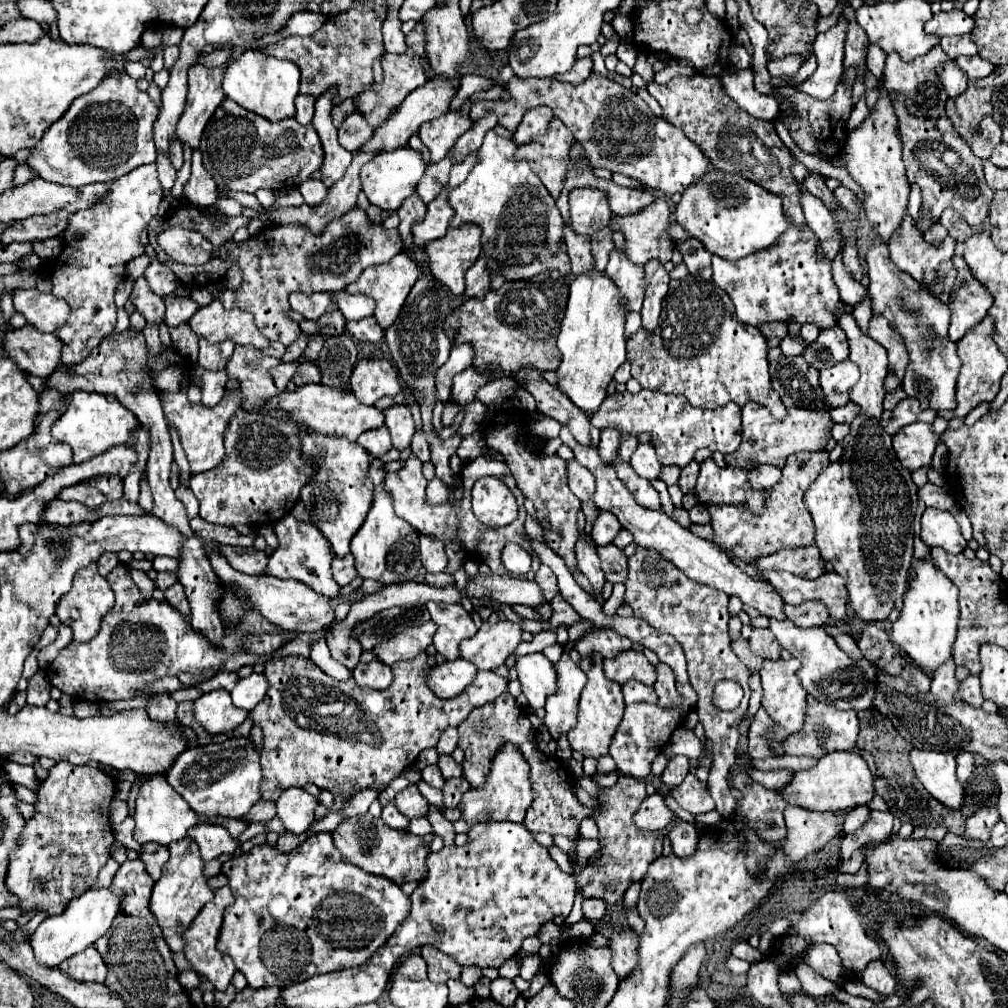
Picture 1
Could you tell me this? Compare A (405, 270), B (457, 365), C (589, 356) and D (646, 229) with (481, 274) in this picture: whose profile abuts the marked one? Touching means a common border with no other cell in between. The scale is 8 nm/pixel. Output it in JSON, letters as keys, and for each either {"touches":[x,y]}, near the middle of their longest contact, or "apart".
{"A":"apart","B":"apart","C":"apart","D":"apart"}

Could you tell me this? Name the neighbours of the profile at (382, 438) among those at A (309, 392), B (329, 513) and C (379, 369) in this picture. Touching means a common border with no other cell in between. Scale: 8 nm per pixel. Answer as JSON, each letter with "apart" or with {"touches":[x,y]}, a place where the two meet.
{"A":{"touches":[368,430]},"B":{"touches":[364,448]},"C":"apart"}

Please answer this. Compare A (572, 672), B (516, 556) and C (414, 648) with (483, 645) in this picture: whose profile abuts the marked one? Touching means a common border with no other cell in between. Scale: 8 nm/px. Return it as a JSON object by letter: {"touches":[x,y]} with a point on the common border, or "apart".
{"A":"apart","B":"apart","C":"apart"}

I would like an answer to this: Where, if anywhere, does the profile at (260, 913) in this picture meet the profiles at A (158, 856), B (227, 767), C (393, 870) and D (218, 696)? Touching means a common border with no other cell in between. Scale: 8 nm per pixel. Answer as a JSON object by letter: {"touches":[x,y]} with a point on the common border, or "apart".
{"A":"apart","B":"apart","C":{"touches":[358,866]},"D":"apart"}

